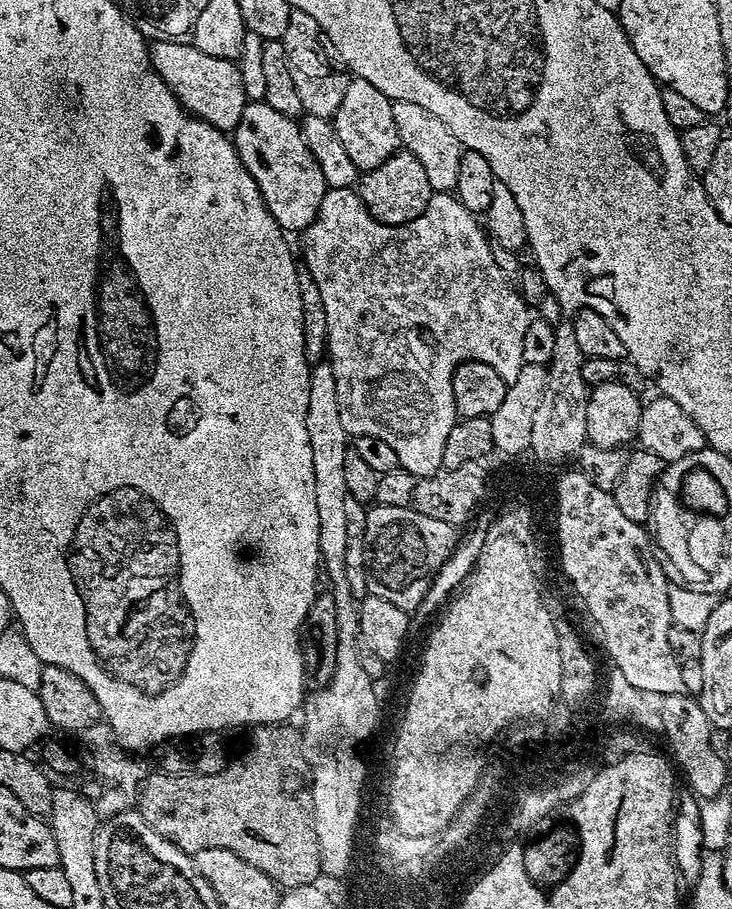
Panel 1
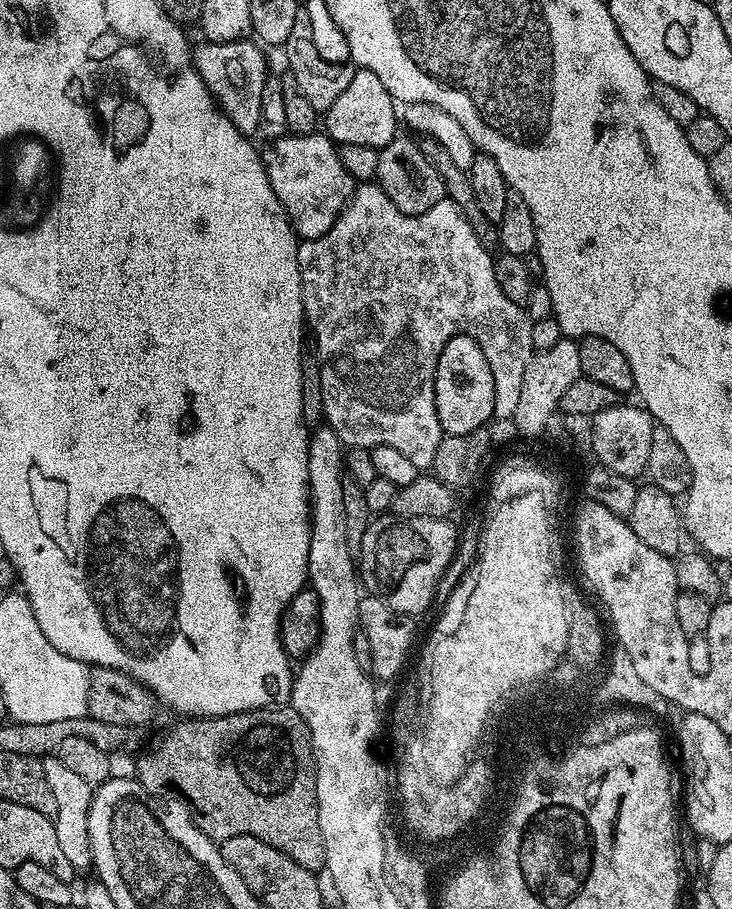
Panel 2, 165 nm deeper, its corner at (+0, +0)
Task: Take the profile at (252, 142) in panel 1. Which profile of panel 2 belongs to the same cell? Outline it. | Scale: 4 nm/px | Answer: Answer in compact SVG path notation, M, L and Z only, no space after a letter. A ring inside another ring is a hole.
M282 135L271 141L268 149L263 149L262 159L266 174L270 178L270 186L274 186L274 194L278 194L278 202L282 202L300 240L313 240L326 234L326 230L334 226L340 212L348 204L348 199L356 191L358 181L350 174L350 170L346 170L346 166L342 166L339 147L329 140L327 135Z

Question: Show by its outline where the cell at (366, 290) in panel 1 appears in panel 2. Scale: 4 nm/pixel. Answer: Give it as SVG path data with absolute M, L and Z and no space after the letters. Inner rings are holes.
M375 182L357 183L356 191L348 199L348 204L340 212L340 217L322 234L313 240L300 240L298 243L298 270L302 278L302 298L304 299L304 319L310 329L310 336L316 339L315 355L320 357L320 389L324 403L323 419L327 427L338 434L340 443L348 448L367 448L369 450L378 446L394 446L394 450L406 454L410 462L414 462L417 470L431 469L434 462L434 453L438 450L438 442L442 438L438 410L434 406L434 374L436 363L442 354L442 346L450 342L450 338L457 334L474 338L478 346L482 346L482 354L486 354L486 362L490 362L490 370L500 368L500 372L512 372L512 400L500 392L500 412L508 412L508 408L518 408L518 397L522 394L522 374L526 374L528 359L534 351L530 342L530 326L527 311L521 305L510 302L506 294L498 286L498 278L494 278L492 265L493 257L489 249L484 248L470 222L463 216L462 210L450 199L438 201L433 208L426 210L421 216L407 216L386 198L386 194Z

